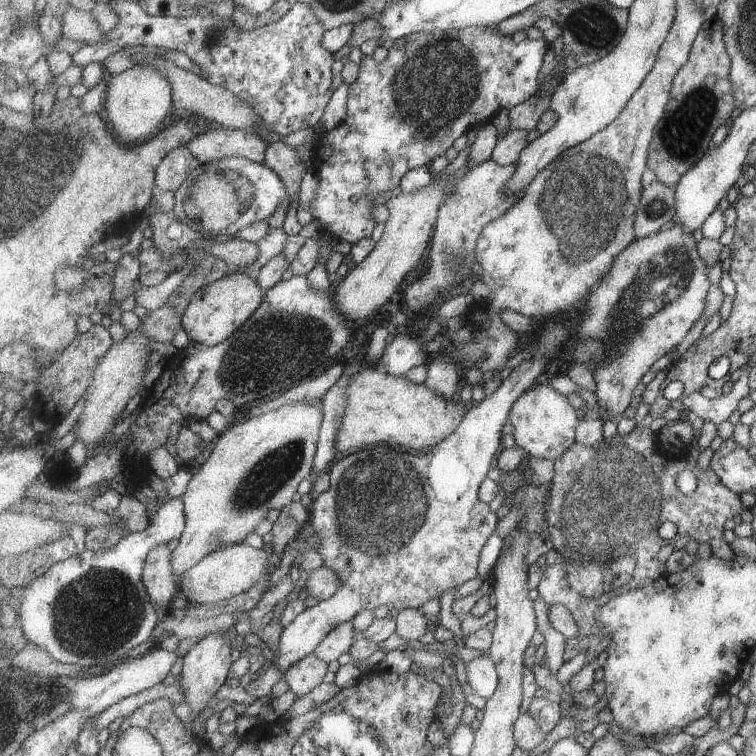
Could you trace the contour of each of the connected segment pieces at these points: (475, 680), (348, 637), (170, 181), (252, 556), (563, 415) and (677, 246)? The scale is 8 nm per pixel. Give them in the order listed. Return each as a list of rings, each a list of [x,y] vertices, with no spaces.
[[[491,658],[471,660],[464,667],[469,685],[486,700],[497,692],[498,670]]]
[[[349,621],[334,628],[315,650],[315,656],[319,656],[325,662],[333,662],[345,652],[350,652],[353,643],[359,637],[354,622]]]
[[[188,145],[170,152],[158,166],[156,188],[158,191],[177,192],[189,175],[201,165]]]
[[[245,543],[223,546],[208,554],[197,566],[187,570],[179,579],[179,591],[185,595],[190,605],[215,604],[234,596],[249,592],[255,584],[263,582],[272,572],[270,550],[257,549]]]
[[[537,384],[529,389],[515,404],[510,412],[510,422],[514,427],[513,435],[517,445],[527,450],[530,457],[557,461],[565,456],[568,449],[576,443],[576,429],[581,415],[571,406],[567,396],[547,384]]]
[[[674,224],[668,225],[666,228],[661,229],[657,234],[652,234],[647,238],[634,240],[619,256],[615,259],[614,265],[611,267],[609,273],[606,274],[605,277],[597,284],[595,288],[591,290],[589,294],[589,298],[587,301],[586,311],[584,312],[584,316],[582,322],[578,327],[578,334],[580,340],[599,340],[607,346],[607,354],[605,354],[605,358],[597,364],[597,368],[595,368],[594,378],[597,382],[598,389],[596,390],[597,396],[597,405],[603,410],[609,410],[609,412],[613,412],[615,416],[621,416],[627,409],[631,406],[631,400],[633,400],[633,392],[635,392],[635,388],[639,386],[639,382],[641,382],[641,378],[651,370],[651,366],[659,360],[659,358],[663,358],[665,354],[669,354],[669,352],[673,352],[683,339],[690,333],[691,328],[695,322],[702,317],[703,312],[705,312],[707,306],[707,298],[710,293],[711,288],[711,280],[709,280],[709,271],[710,266],[707,266],[707,263],[703,260],[702,255],[699,254],[697,240],[695,240],[695,236],[693,234],[689,234],[689,232],[685,232],[679,224],[675,226]]]

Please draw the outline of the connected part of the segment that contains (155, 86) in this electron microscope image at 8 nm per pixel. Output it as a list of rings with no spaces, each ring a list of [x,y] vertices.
[[[137,64],[120,74],[113,74],[108,82],[107,100],[105,101],[107,118],[117,138],[127,144],[138,143],[144,136],[153,132],[159,124],[165,122],[169,114],[174,114],[174,97],[170,80],[162,74],[155,64]]]

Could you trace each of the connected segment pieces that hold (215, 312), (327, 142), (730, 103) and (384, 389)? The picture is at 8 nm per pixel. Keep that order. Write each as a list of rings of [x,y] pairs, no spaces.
[[[235,271],[209,286],[201,288],[182,316],[182,328],[190,341],[207,346],[217,346],[243,328],[246,322],[259,310],[266,296],[266,290],[256,281],[254,275]]]
[[[470,26],[457,32],[413,33],[409,37],[400,38],[398,41],[393,42],[387,57],[380,63],[375,62],[372,56],[363,56],[359,64],[358,77],[347,88],[346,115],[344,120],[333,129],[325,133],[323,132],[319,140],[313,142],[315,148],[313,148],[310,169],[313,176],[318,178],[320,182],[315,199],[310,203],[310,212],[313,218],[321,220],[325,224],[327,234],[334,241],[346,240],[351,245],[354,245],[363,239],[371,238],[371,234],[373,234],[373,230],[377,228],[378,224],[375,222],[375,218],[373,218],[373,210],[376,208],[373,206],[373,199],[376,196],[381,196],[387,190],[391,191],[396,186],[400,186],[402,178],[410,170],[425,166],[425,164],[429,164],[429,162],[433,162],[436,158],[443,156],[451,146],[453,147],[453,144],[460,136],[467,134],[473,126],[477,126],[479,123],[484,124],[491,121],[496,111],[500,108],[510,111],[518,104],[523,104],[529,98],[535,97],[541,87],[539,84],[539,72],[543,68],[545,56],[550,47],[544,38],[541,40],[527,38],[521,42],[515,42],[512,36],[503,36],[494,26]]]
[[[718,16],[706,20],[706,24],[703,25],[695,39],[687,64],[674,78],[674,85],[670,92],[670,105],[667,106],[666,116],[659,122],[657,128],[659,134],[654,134],[648,165],[648,168],[656,175],[656,180],[667,186],[675,188],[682,181],[683,175],[689,172],[713,146],[712,138],[717,129],[731,123],[730,118],[735,110],[735,91],[734,83],[730,79],[732,60],[731,55],[727,52],[725,32],[724,24]]]
[[[375,366],[361,370],[351,378],[347,390],[347,412],[341,432],[337,436],[337,453],[356,452],[363,446],[392,445],[402,450],[427,451],[443,442],[459,428],[469,408],[462,402],[449,398],[445,408],[445,396],[419,385],[405,377],[385,374]]]

